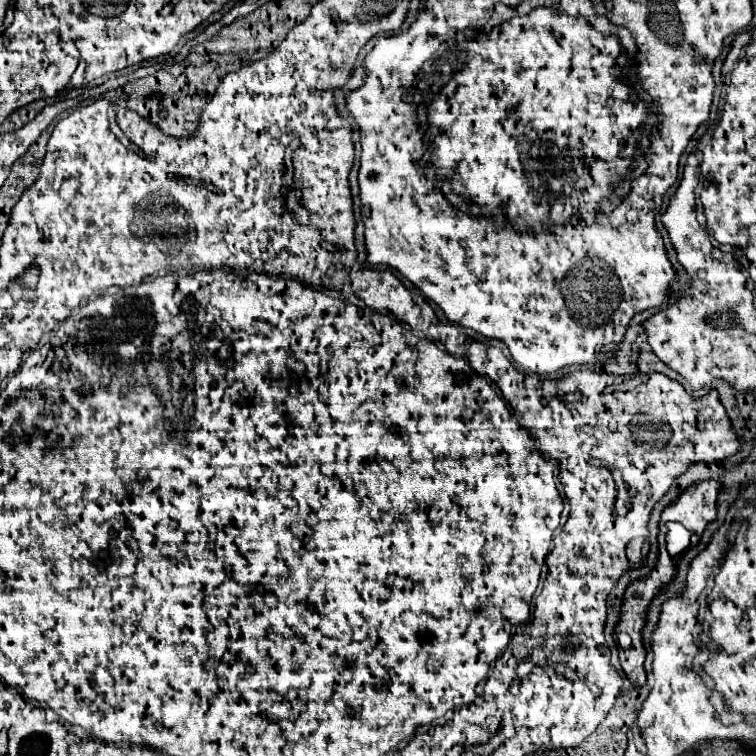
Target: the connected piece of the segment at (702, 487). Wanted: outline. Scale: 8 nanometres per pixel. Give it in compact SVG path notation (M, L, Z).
M700 481L684 491L678 499L672 501L660 515L660 523L678 521L693 532L691 546L696 546L708 523L717 519L717 499L720 483L718 481Z

